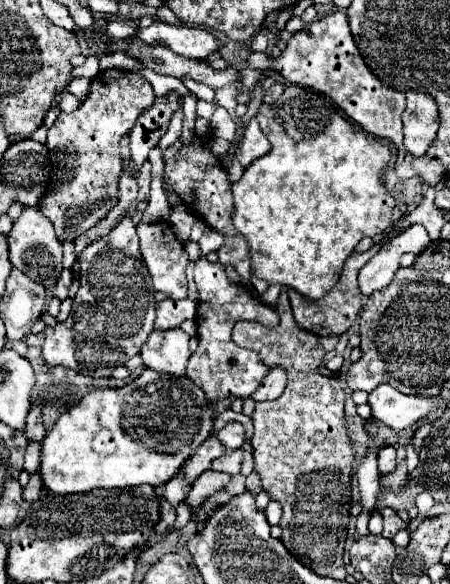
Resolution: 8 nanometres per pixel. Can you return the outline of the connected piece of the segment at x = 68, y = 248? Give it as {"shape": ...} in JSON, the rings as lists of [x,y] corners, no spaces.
{"shape":[[[73,241],[63,243],[63,267],[70,269],[76,259],[75,245]]]}

